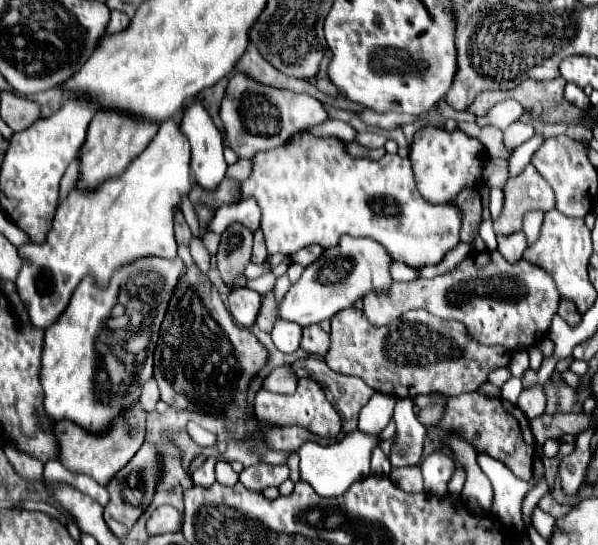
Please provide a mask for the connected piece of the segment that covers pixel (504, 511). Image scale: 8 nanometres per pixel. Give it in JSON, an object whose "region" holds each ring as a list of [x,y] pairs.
{"region":[[[486,453],[478,455],[478,465],[482,471],[486,471],[486,477],[490,479],[492,489],[494,489],[494,499],[492,499],[494,515],[510,527],[524,529],[520,507],[522,507],[522,501],[528,495],[528,491],[532,491],[538,485],[538,481],[542,481],[542,477],[544,477],[542,461],[538,459],[534,463],[534,473],[532,473],[532,479],[528,479],[528,481],[518,479],[516,475],[512,475],[512,471],[504,463],[500,463],[498,459],[494,459]]]}

